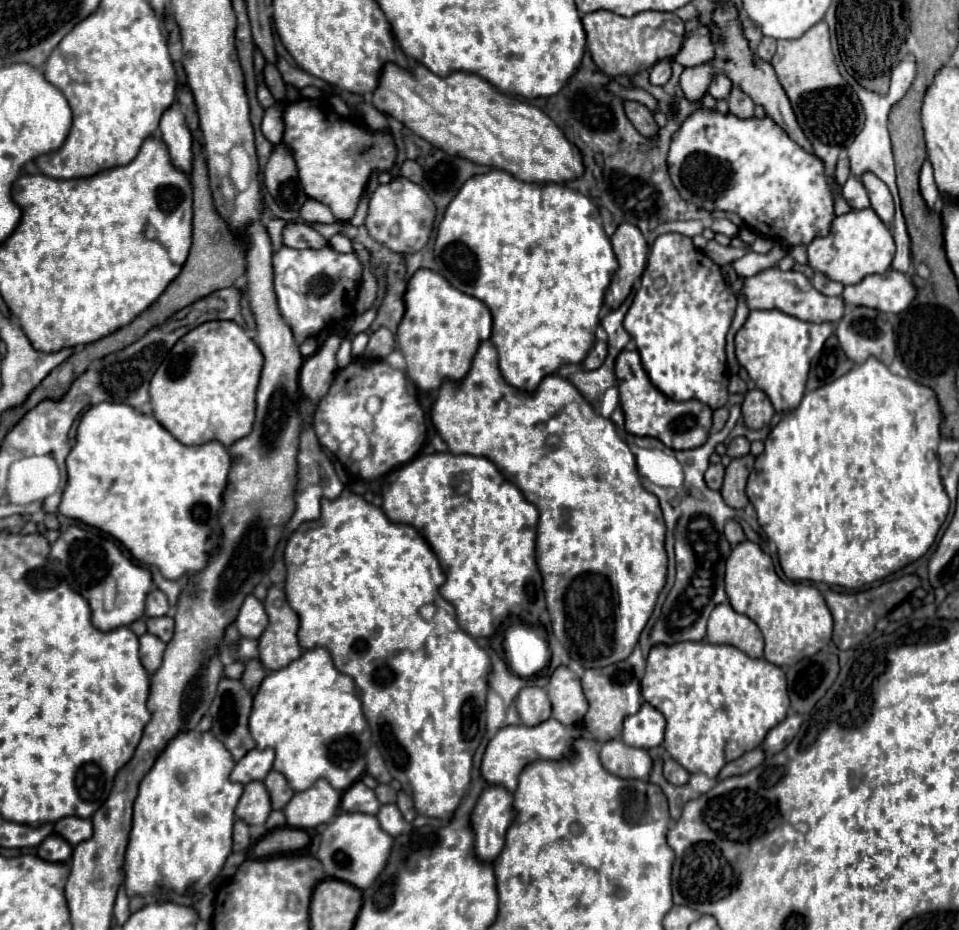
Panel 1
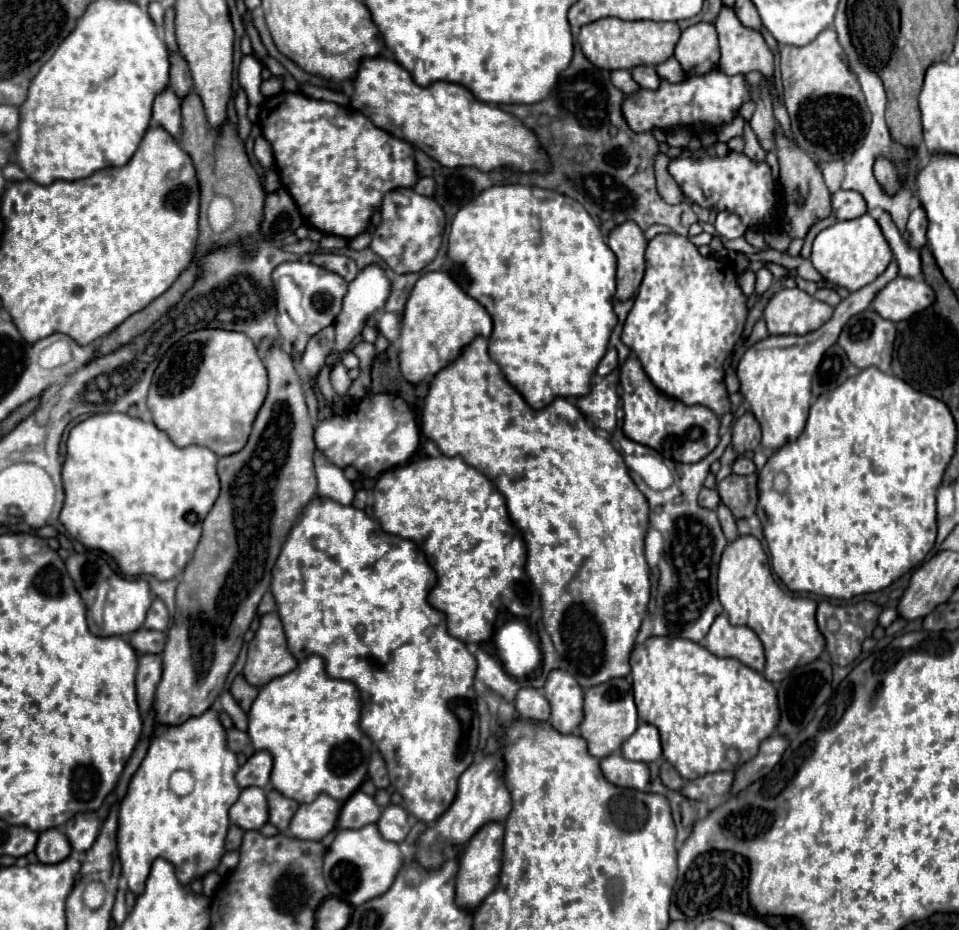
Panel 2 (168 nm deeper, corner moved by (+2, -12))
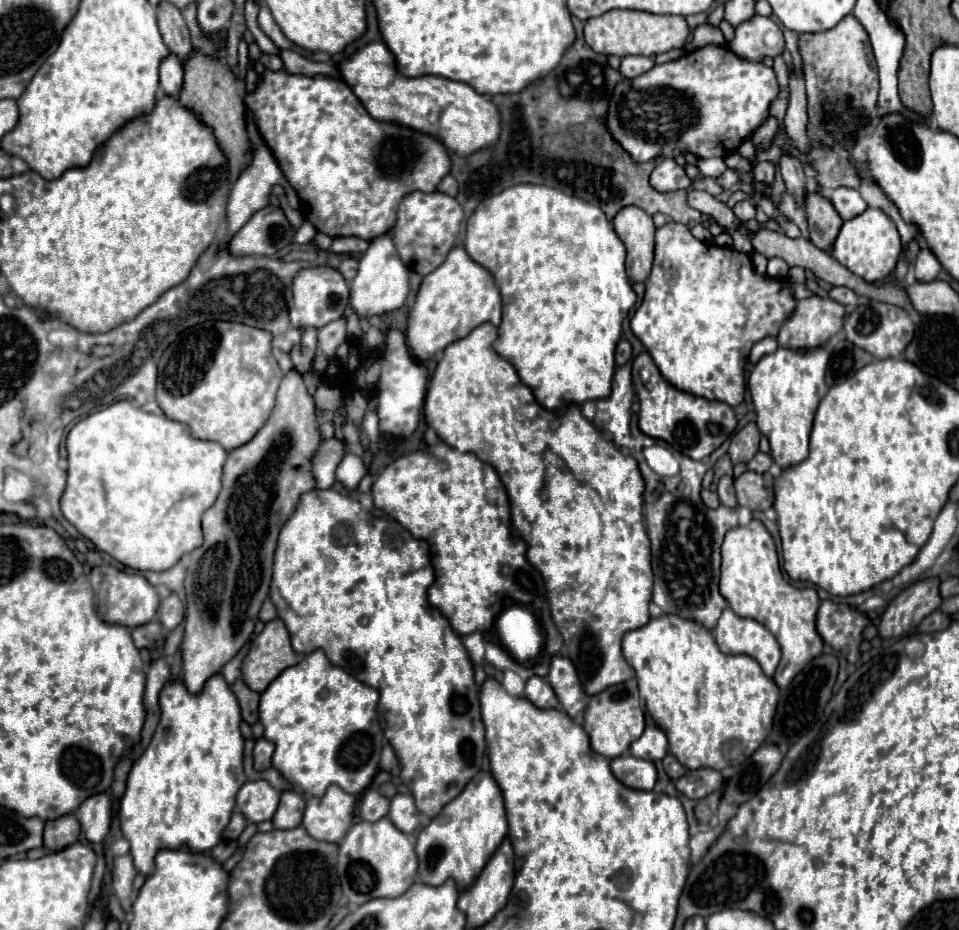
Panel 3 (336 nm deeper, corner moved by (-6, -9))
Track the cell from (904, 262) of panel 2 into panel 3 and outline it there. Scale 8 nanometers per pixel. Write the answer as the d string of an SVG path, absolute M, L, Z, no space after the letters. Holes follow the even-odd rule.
M920 250L920 254L916 256L916 262L914 262L914 272L916 272L916 280L918 282L932 282L938 278L942 266L938 262L938 258L928 250Z

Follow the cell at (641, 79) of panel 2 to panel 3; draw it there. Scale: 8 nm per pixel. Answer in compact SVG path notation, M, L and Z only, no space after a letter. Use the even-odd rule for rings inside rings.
M624 56L620 62L620 74L626 78L636 78L644 72L648 72L654 66L652 58L646 56Z

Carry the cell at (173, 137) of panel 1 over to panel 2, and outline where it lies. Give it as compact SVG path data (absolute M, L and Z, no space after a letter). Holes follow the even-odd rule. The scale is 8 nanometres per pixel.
M166 89L160 93L154 101L154 113L152 113L152 125L166 129L174 139L182 133L182 115L180 115L180 99Z

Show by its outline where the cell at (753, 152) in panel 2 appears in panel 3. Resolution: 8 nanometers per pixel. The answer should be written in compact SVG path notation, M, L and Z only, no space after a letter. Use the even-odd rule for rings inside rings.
M756 162L756 166L754 166L754 180L770 186L774 182L774 166L770 162Z

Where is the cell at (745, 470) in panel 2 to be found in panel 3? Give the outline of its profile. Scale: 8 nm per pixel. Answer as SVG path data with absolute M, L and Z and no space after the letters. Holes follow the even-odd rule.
M758 452L748 462L748 470L754 470L754 472L768 472L770 466L772 466L772 458L770 458L770 454L764 454L764 452Z

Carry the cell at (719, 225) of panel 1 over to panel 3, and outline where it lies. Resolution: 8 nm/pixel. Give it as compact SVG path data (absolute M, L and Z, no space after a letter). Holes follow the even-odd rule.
M742 200L742 202L738 202L738 204L734 206L734 214L736 214L742 222L748 222L748 220L752 220L752 218L756 216L756 208L754 208L748 200Z

